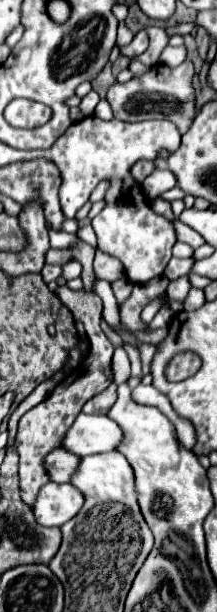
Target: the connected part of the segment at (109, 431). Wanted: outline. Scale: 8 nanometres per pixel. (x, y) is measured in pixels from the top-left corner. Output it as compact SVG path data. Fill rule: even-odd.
M79 414L73 426L63 436L59 448L67 450L69 454L75 454L79 458L99 452L111 452L121 442L123 432L111 418L99 416L99 414Z

